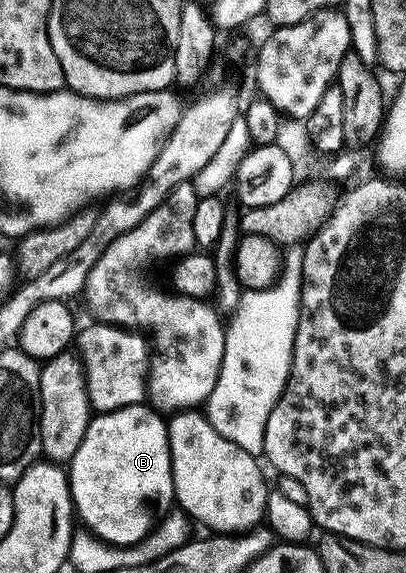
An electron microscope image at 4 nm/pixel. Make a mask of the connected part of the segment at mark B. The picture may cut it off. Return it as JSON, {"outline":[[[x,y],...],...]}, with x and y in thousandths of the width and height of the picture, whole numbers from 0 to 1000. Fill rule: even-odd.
{"outline":[[[367,705],[318,707],[303,714],[278,714],[271,721],[241,721],[224,733],[222,743],[212,749],[207,766],[197,773],[197,780],[187,787],[187,794],[167,808],[167,831],[172,836],[172,873],[180,874],[185,890],[197,901],[214,925],[229,930],[244,944],[261,946],[264,951],[330,951],[337,944],[352,944],[369,925],[379,921],[394,899],[421,894],[424,883],[431,880],[429,871],[429,838],[424,836],[424,815],[419,813],[419,757],[414,742],[406,733],[397,735],[392,723],[382,719]]]}

